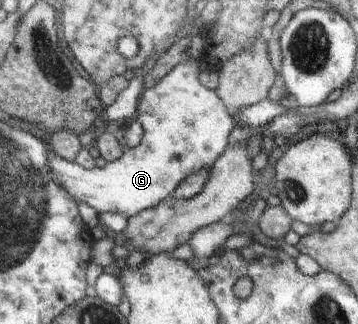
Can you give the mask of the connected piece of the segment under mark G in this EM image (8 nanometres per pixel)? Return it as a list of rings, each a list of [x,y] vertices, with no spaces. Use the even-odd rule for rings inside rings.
[[[186,57],[168,75],[144,89],[136,117],[144,131],[141,142],[105,167],[86,169],[50,150],[49,168],[56,183],[61,184],[72,199],[90,205],[98,214],[112,212],[129,218],[157,206],[194,172],[203,167],[210,171],[211,165],[227,149],[236,123],[217,92],[200,84],[199,72],[198,59]]]

